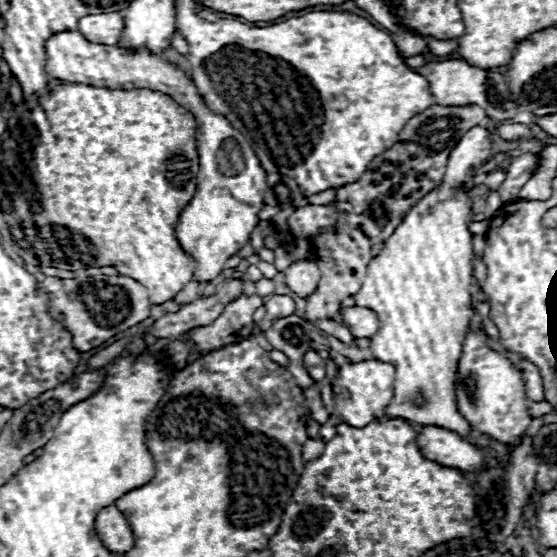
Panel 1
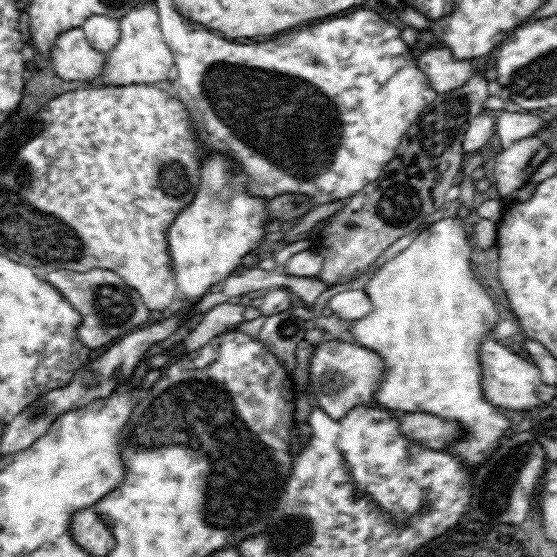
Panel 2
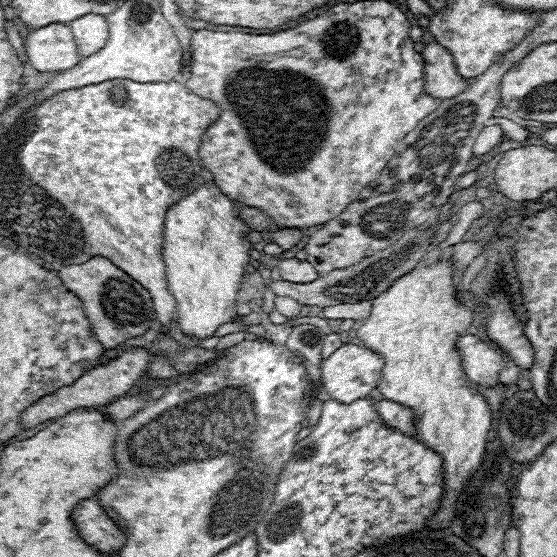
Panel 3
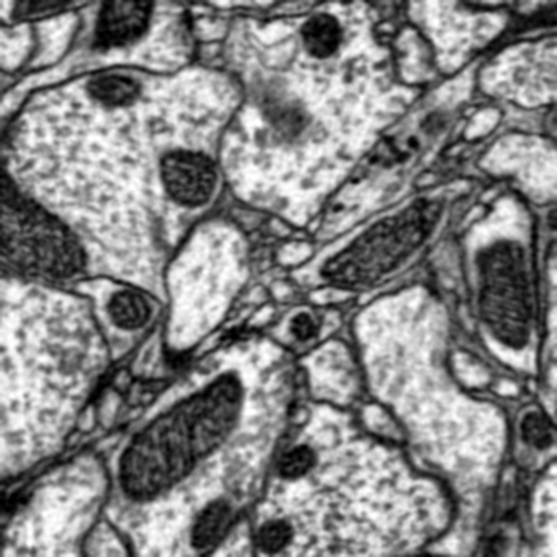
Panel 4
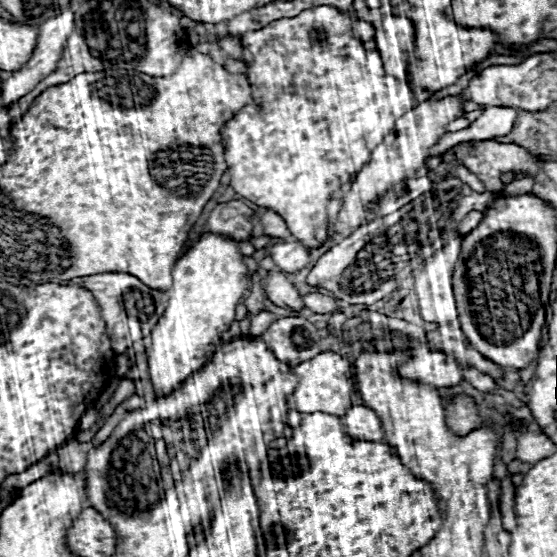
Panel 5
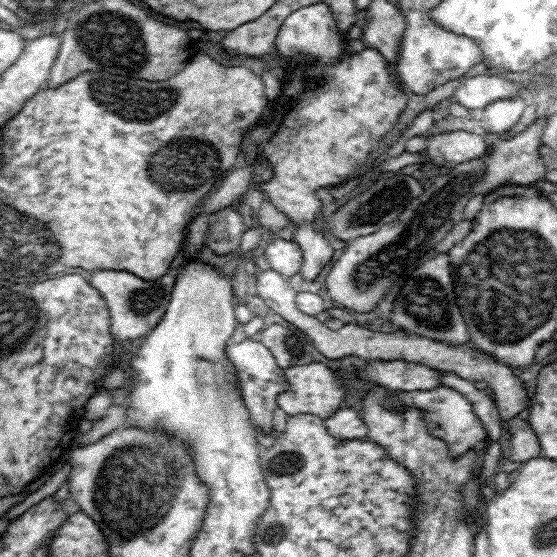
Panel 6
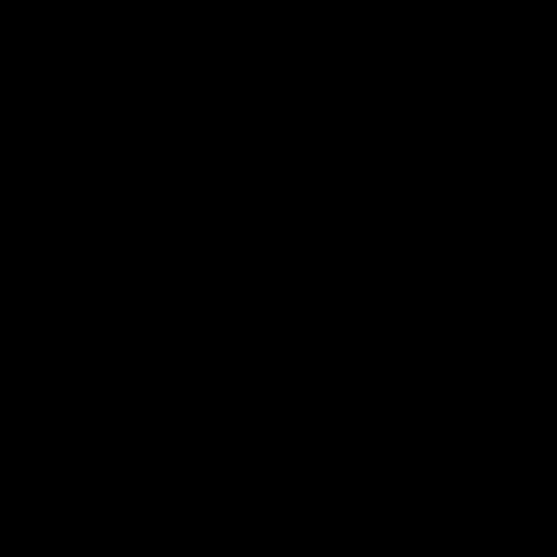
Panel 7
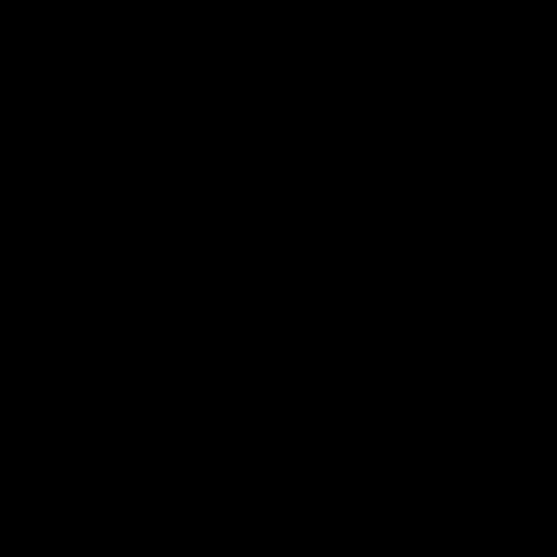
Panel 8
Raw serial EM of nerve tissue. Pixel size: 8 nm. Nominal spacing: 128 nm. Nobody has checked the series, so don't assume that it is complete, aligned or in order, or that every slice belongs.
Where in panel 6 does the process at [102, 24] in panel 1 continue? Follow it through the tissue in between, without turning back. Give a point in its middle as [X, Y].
[19, 84]

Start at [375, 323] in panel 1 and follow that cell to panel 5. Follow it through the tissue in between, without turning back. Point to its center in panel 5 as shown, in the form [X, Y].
[321, 304]

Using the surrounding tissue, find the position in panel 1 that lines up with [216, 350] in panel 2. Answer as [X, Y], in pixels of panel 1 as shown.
[226, 355]

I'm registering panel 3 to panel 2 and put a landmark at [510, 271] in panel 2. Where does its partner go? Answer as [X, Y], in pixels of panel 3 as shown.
[503, 264]

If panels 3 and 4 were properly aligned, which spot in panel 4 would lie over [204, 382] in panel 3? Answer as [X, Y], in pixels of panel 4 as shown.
[191, 377]

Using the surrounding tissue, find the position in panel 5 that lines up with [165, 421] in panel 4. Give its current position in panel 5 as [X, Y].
[165, 415]

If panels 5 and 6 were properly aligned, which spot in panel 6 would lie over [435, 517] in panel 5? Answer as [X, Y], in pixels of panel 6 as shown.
[429, 518]

